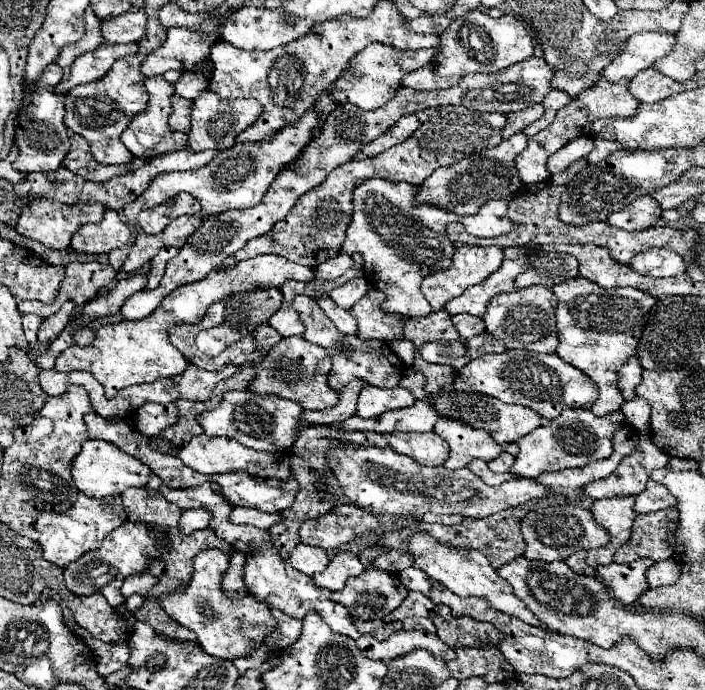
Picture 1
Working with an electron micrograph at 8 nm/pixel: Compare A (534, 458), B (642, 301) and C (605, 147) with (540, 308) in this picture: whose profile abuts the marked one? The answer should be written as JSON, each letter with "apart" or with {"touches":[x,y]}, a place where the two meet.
{"A":"apart","B":{"touches":[555,317]},"C":"apart"}

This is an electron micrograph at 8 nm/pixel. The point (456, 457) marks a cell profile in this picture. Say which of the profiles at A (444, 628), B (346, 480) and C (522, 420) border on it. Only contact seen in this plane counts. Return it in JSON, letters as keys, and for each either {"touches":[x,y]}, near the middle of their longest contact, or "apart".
{"A":"apart","B":{"touches":[454,468]},"C":{"touches":[474,427]}}

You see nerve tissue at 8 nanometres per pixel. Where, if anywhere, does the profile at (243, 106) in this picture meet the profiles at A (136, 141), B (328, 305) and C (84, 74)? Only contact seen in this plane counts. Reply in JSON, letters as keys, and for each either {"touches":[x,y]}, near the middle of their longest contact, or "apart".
{"A":{"touches":[187,141]},"B":"apart","C":"apart"}

